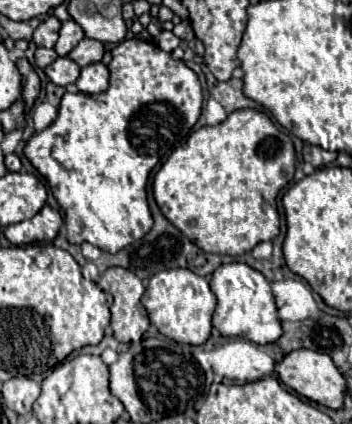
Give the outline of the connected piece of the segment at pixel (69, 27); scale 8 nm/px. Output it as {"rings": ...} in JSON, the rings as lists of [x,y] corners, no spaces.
{"rings":[[[68,20],[62,24],[60,28],[60,38],[54,46],[54,50],[58,52],[58,56],[66,56],[72,52],[72,48],[76,48],[76,44],[84,38],[84,32],[82,28],[74,22],[74,20]]]}

